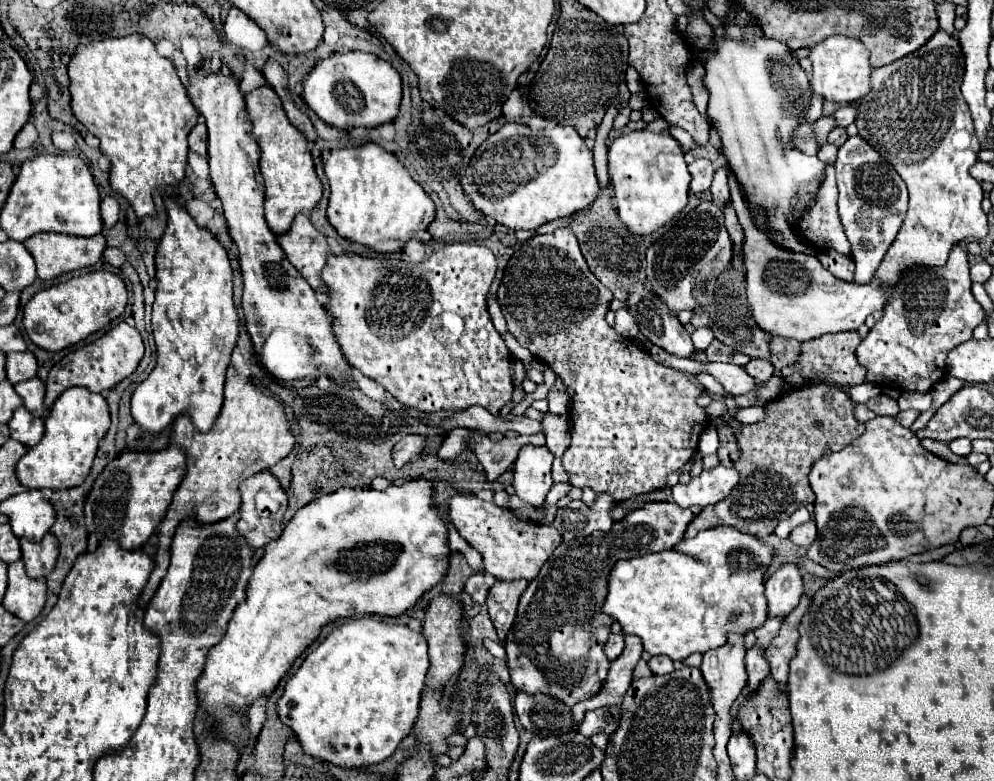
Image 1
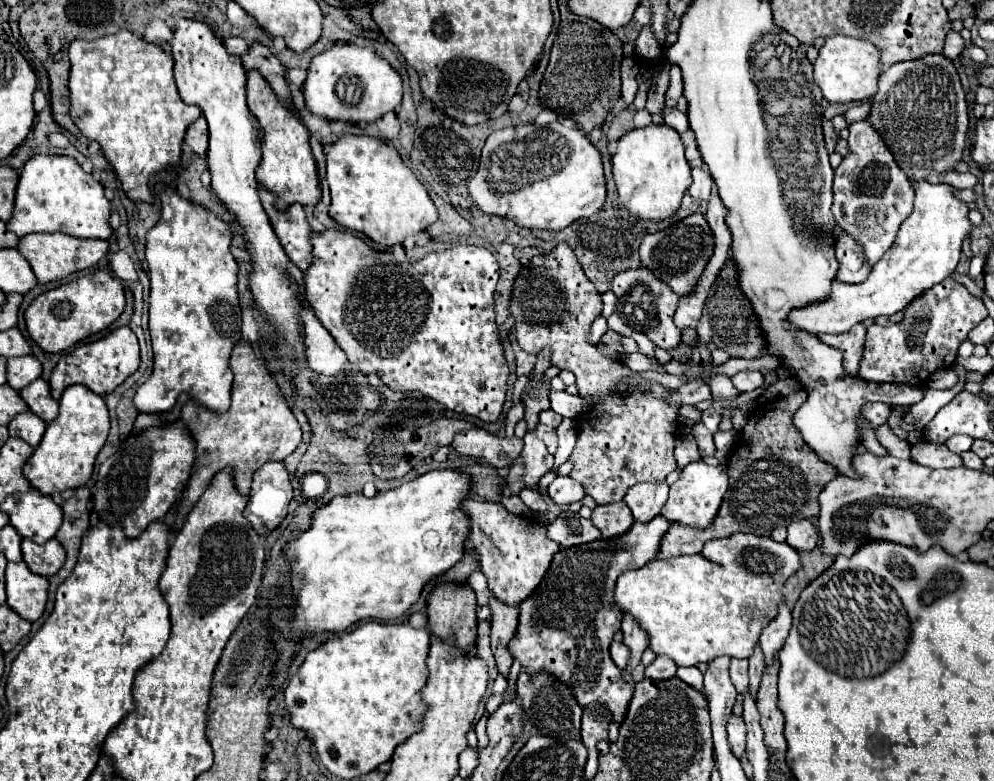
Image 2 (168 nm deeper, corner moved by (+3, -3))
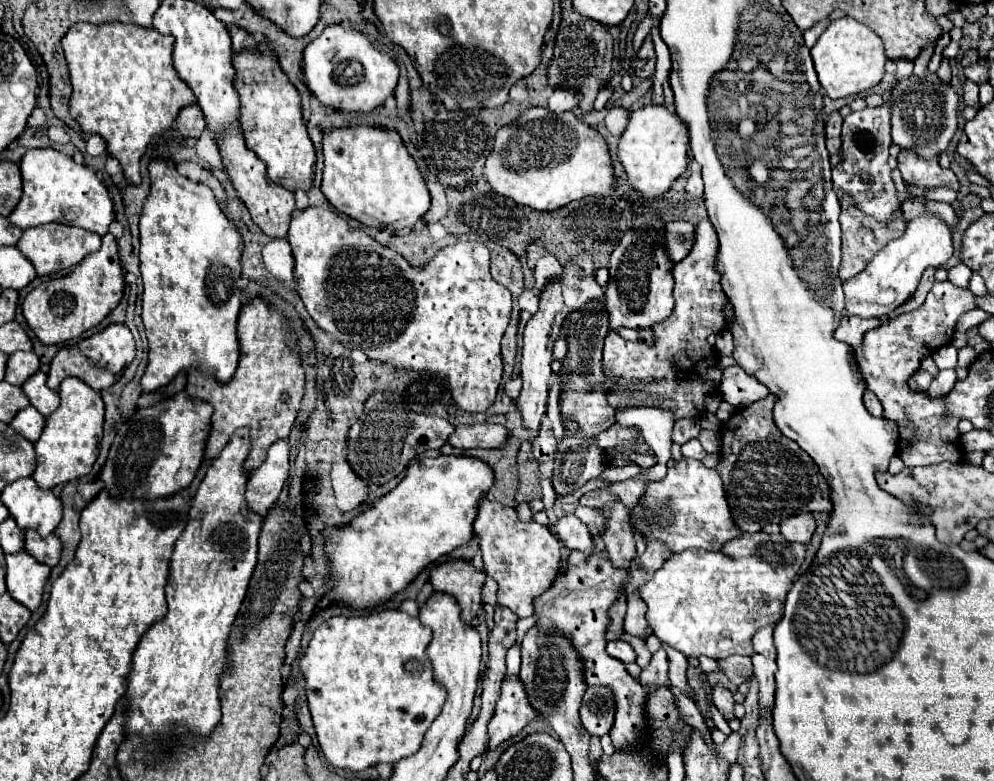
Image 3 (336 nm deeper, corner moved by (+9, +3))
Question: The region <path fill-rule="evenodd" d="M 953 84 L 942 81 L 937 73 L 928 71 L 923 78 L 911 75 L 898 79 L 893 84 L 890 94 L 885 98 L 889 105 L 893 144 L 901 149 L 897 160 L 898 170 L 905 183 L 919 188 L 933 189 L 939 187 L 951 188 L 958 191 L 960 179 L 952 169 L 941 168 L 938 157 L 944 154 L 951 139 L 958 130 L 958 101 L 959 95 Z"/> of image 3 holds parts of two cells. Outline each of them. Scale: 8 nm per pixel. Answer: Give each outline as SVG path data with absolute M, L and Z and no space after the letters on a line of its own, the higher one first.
M928 71L923 78L911 75L898 79L893 84L890 94L885 98L889 105L893 144L901 151L908 151L924 159L936 158L944 154L951 139L958 130L958 101L959 95L953 84L942 81L937 73Z
M901 151L897 157L898 170L905 183L919 188L933 189L939 187L951 188L958 191L960 179L952 169L941 168L938 157L924 159L919 155Z

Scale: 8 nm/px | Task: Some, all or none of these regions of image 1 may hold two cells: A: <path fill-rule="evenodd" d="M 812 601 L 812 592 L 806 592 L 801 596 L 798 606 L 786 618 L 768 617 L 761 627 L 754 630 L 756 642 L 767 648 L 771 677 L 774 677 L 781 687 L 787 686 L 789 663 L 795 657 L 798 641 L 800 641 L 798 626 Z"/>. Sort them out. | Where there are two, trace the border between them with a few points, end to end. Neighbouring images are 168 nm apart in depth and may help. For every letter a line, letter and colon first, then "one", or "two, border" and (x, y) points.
A: two, border (784, 618), (777, 633), (765, 646)

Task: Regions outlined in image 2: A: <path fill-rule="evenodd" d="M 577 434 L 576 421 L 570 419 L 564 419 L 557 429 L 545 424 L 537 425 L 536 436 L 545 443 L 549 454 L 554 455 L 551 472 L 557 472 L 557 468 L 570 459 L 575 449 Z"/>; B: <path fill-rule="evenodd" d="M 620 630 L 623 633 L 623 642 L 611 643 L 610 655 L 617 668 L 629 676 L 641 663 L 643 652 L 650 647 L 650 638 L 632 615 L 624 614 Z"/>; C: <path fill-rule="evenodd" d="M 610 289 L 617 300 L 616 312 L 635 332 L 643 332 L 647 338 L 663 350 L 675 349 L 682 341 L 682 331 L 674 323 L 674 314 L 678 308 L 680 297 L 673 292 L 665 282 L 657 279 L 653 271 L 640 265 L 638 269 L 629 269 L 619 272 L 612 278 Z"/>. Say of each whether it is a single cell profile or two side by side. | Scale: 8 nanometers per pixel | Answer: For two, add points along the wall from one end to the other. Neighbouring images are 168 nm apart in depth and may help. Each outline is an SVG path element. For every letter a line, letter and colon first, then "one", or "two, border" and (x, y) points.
A: two, border (556, 429), (557, 449), (553, 454)
B: two, border (623, 641), (629, 650), (629, 661), (624, 667), (624, 671)
C: one

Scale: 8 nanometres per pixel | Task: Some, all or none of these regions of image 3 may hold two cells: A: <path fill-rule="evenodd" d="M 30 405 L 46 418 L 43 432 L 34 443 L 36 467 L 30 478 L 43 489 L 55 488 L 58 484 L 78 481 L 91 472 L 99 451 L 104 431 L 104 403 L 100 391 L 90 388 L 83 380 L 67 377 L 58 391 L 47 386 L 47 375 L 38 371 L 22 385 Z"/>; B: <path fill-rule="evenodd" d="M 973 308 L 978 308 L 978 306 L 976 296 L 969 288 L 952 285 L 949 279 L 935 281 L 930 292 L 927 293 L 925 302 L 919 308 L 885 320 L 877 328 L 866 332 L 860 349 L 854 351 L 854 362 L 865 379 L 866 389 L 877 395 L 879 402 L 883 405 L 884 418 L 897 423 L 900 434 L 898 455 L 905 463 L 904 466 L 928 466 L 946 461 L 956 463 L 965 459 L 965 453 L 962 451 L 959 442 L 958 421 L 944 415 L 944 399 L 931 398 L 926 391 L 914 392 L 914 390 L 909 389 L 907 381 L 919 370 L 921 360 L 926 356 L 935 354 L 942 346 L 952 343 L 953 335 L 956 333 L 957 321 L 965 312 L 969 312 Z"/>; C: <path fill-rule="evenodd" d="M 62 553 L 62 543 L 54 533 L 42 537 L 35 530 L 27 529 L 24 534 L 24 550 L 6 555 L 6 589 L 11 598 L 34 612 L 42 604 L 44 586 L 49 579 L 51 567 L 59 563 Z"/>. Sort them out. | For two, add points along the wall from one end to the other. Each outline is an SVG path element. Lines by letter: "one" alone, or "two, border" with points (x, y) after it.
A: two, border (58, 391), (59, 404), (46, 419)
B: one
C: two, border (24, 548), (37, 561), (50, 567)

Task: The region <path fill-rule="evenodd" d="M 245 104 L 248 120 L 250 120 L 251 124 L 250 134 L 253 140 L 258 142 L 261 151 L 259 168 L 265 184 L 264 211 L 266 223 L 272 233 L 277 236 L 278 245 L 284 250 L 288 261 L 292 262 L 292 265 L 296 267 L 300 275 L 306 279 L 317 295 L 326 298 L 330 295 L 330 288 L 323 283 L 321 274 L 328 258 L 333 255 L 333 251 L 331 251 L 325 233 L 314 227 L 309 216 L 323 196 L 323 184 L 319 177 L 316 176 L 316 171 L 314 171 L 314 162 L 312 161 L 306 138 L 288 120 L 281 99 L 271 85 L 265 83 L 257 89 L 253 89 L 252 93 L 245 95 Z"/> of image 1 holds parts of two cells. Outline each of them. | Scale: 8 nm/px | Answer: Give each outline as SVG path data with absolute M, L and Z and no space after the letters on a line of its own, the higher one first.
M267 83L245 95L250 134L260 148L259 168L265 184L265 219L276 236L286 233L296 215L310 214L323 196L323 184L314 171L306 138L290 123L280 97Z
M309 214L296 215L290 229L277 236L277 242L316 294L322 298L329 296L330 288L323 283L321 274L333 251L325 233L311 223Z

